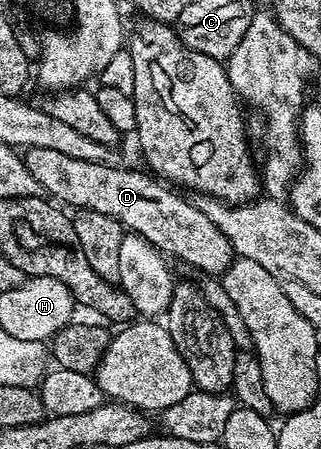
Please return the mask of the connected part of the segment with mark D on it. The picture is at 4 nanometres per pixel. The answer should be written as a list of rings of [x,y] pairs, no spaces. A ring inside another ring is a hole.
[[[29,148],[24,154],[28,172],[38,181],[39,187],[55,203],[63,207],[74,206],[78,210],[95,210],[104,212],[104,216],[112,216],[112,220],[122,223],[127,231],[143,237],[154,245],[162,254],[171,259],[179,258],[190,266],[195,266],[195,271],[203,274],[221,276],[234,261],[236,255],[228,238],[204,212],[190,199],[181,198],[177,189],[163,184],[157,177],[149,173],[141,174],[138,170],[125,170],[122,166],[114,166],[110,162],[93,162],[92,160],[72,160],[72,156],[64,156],[64,152],[56,152],[56,148]]]

